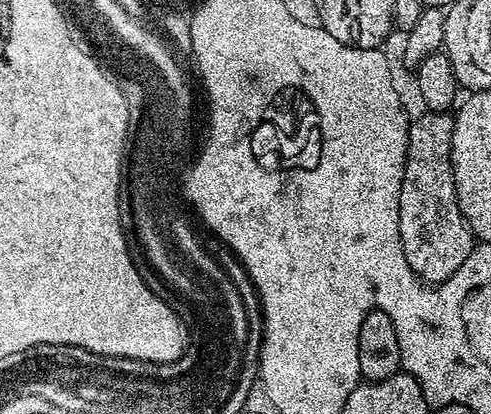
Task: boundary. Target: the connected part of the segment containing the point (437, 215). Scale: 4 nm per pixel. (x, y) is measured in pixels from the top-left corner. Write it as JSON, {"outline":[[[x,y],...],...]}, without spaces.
{"outline":[[[428,113],[408,127],[408,159],[400,189],[400,239],[406,264],[422,282],[439,284],[466,264],[474,235],[465,222],[452,179],[451,113]]]}

